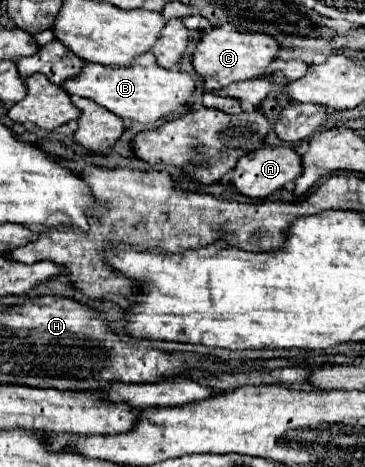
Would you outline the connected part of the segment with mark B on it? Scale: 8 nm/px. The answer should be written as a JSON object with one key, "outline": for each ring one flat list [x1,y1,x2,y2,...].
{"outline":[[152,52,142,54,126,68,114,68,104,64,86,64,84,70,64,82,64,90,72,96,84,96,100,106,106,106,110,112,114,112,120,118,128,118,142,124,154,124,156,120,178,112,178,108,188,104,188,98,196,90,196,82,192,74,178,72,178,70,166,70,162,68]]}

